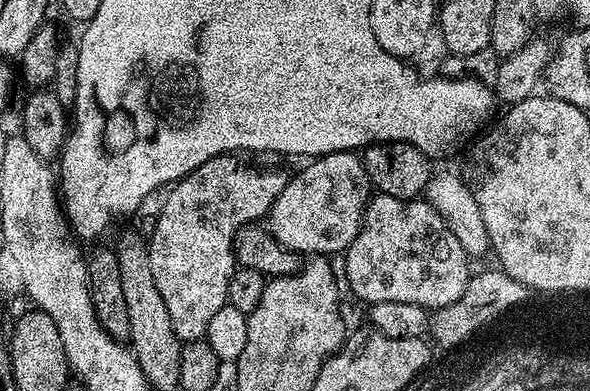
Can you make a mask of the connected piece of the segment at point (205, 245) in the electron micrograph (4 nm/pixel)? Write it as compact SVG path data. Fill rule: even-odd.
M233 154L228 156L216 156L207 162L203 162L203 166L199 166L194 172L187 174L182 180L178 180L176 184L172 185L172 187L168 189L169 197L164 197L160 211L156 213L155 219L157 219L157 221L153 224L153 237L149 236L147 240L151 275L155 280L155 287L159 290L159 294L162 295L163 303L171 318L171 326L174 327L175 334L182 342L202 339L211 318L213 318L215 314L219 314L221 308L226 307L229 298L227 286L231 282L235 271L235 261L233 258L233 239L235 238L235 234L243 226L268 217L275 198L279 198L279 194L283 194L283 186L287 179L286 173L281 173L277 168L248 168L247 165L240 164L237 160L240 159Z

